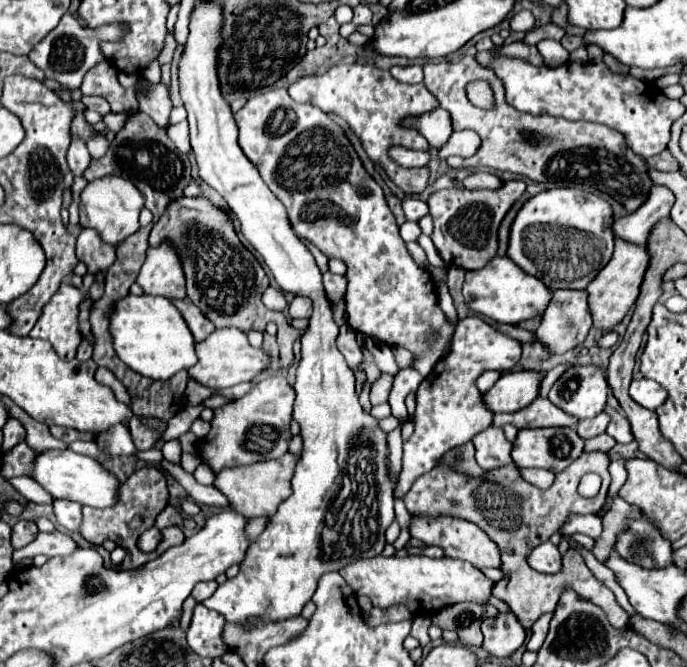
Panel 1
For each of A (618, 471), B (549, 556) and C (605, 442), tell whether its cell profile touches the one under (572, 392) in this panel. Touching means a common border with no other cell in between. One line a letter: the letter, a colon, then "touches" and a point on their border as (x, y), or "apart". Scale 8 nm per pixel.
A: apart
B: apart
C: apart

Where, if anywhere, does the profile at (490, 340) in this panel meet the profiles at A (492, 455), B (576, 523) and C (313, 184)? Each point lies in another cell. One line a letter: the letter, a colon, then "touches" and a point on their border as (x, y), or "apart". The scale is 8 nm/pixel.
A: touches (481, 431)
B: apart
C: touches (432, 369)

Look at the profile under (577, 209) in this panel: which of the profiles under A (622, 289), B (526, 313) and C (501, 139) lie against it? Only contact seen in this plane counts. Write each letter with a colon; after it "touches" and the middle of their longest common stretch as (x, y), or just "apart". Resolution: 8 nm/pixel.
A: touches (603, 266)
B: touches (530, 273)
C: touches (591, 192)

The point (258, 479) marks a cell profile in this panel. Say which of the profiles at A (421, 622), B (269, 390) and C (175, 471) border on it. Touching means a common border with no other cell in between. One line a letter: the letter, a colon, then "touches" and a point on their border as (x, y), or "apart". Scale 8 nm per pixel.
A: apart
B: touches (278, 457)
C: touches (223, 494)

